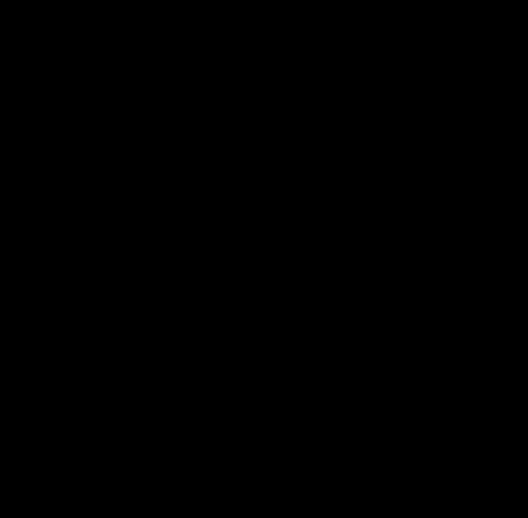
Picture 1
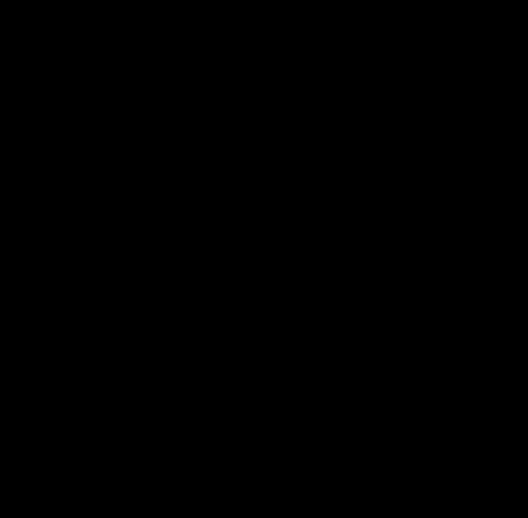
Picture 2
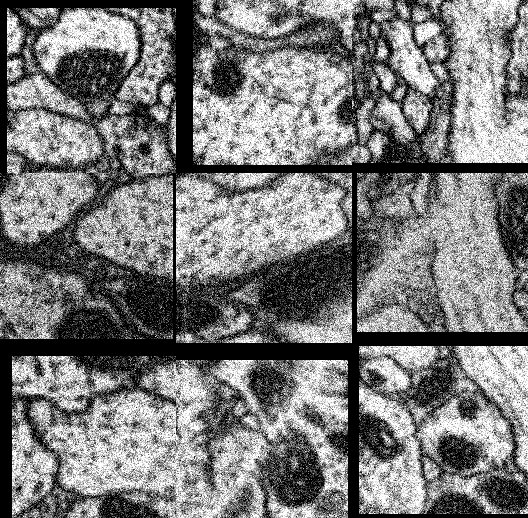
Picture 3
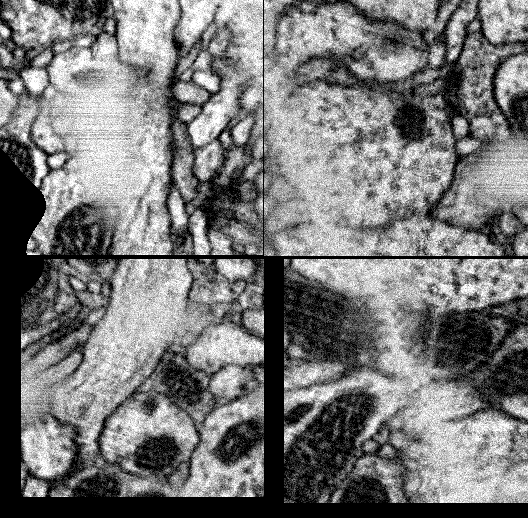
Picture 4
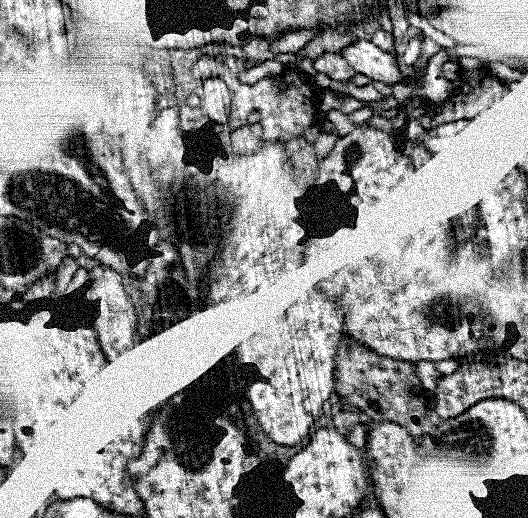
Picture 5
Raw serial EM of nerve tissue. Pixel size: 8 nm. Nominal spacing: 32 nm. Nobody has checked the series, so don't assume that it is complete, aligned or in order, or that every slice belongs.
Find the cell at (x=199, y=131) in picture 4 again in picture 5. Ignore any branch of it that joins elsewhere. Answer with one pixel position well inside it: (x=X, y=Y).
(x=363, y=58)

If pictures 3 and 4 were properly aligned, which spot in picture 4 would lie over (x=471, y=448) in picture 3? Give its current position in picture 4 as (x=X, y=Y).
(x=140, y=446)

